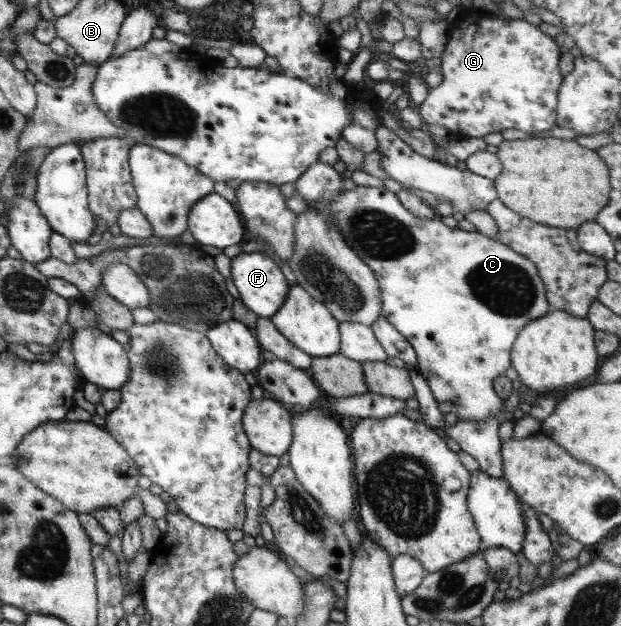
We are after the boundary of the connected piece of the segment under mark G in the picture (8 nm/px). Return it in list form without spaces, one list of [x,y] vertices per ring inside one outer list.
[[[468,16],[458,17],[454,30],[449,32],[449,40],[442,54],[440,70],[442,84],[428,91],[426,100],[420,104],[421,120],[446,128],[450,138],[483,138],[492,132],[502,132],[508,128],[522,130],[529,135],[547,135],[557,125],[557,98],[563,76],[560,71],[560,50],[553,38],[543,34],[539,25],[520,19],[478,18],[468,24]]]

